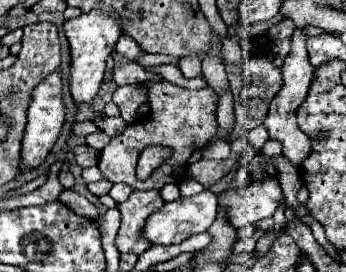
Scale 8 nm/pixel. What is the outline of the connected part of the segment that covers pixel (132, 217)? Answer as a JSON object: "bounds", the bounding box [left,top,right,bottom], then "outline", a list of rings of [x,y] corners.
{"bounds":[115,191,163,253],"outline":[[[133,191],[131,197],[117,205],[121,213],[121,227],[115,239],[119,253],[145,253],[151,245],[141,239],[141,229],[147,217],[163,205],[159,191]]]}

